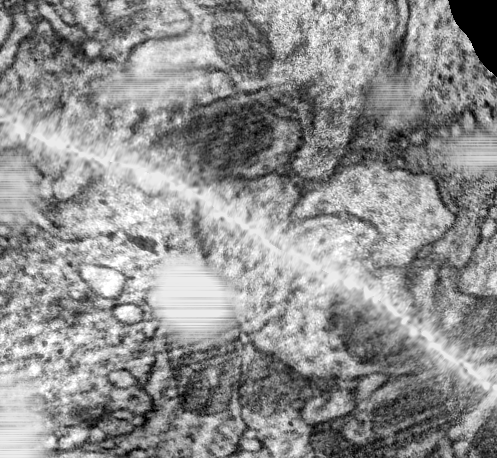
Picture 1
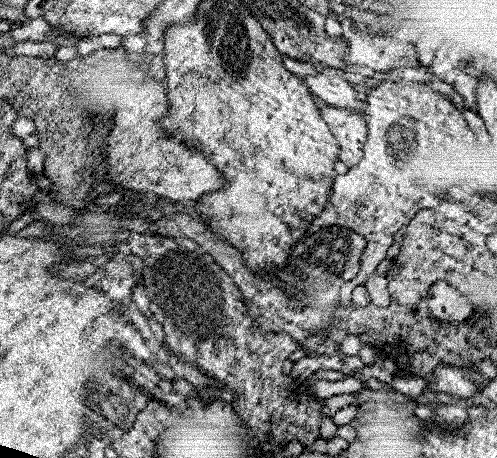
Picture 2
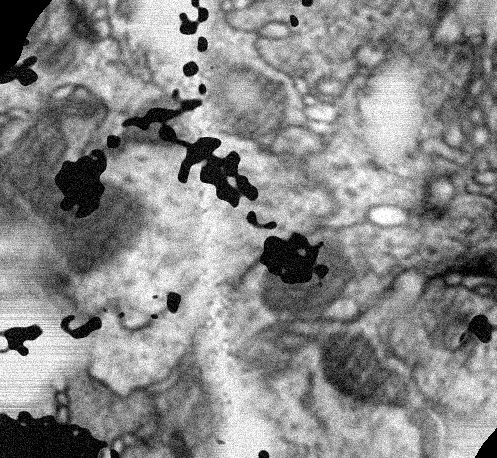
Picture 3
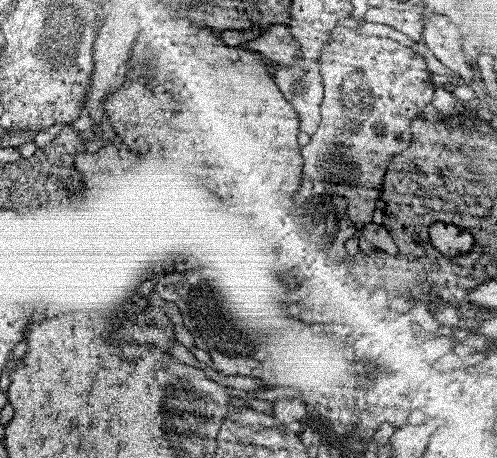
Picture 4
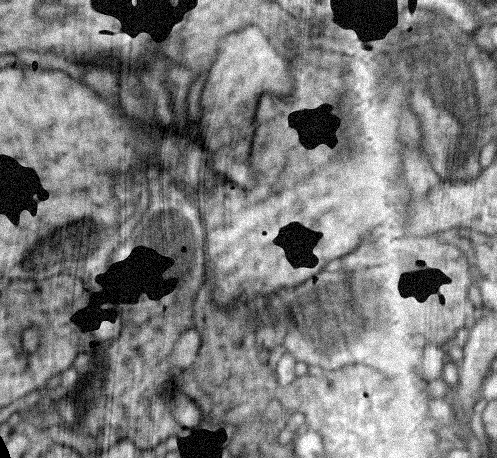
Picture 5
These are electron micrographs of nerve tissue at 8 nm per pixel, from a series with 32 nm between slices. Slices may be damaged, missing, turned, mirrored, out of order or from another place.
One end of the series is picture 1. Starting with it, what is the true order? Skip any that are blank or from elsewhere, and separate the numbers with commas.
1, 3, 5, 4, 2

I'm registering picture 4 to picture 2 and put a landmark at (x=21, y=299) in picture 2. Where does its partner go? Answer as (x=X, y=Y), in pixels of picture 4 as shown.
(x=81, y=380)

